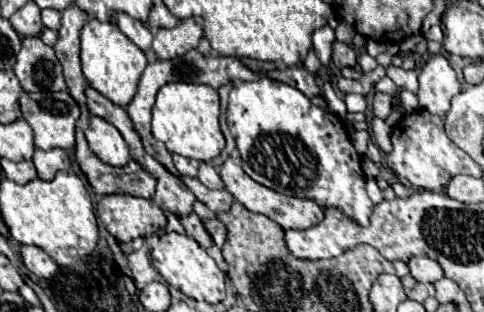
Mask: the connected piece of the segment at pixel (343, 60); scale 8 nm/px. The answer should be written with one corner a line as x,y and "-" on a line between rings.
335,41
333,43
333,63
341,69
341,67
355,67
357,65
357,55
353,51
351,45

